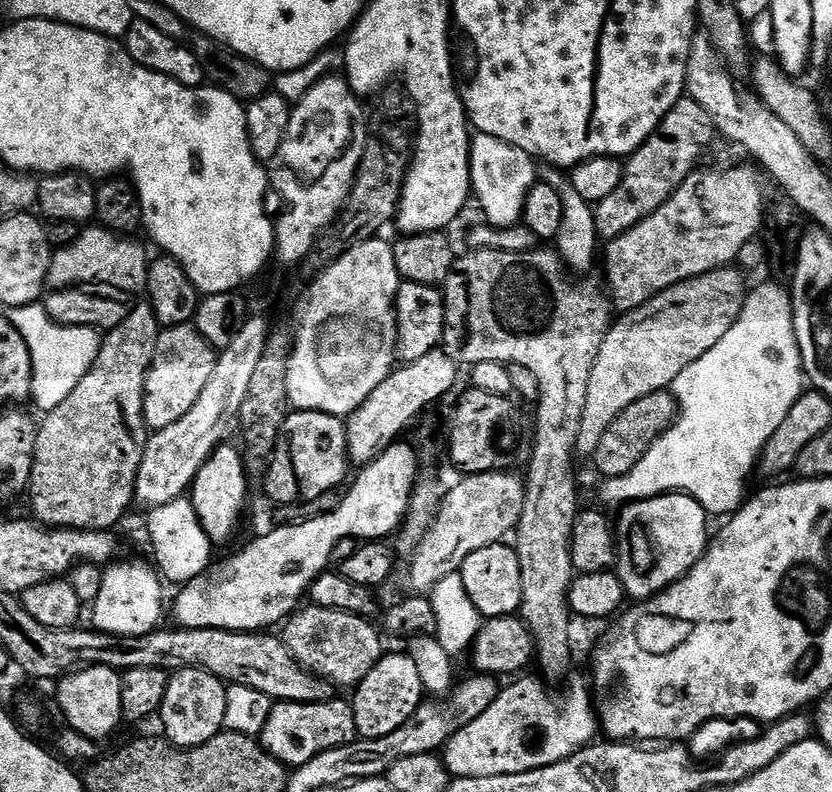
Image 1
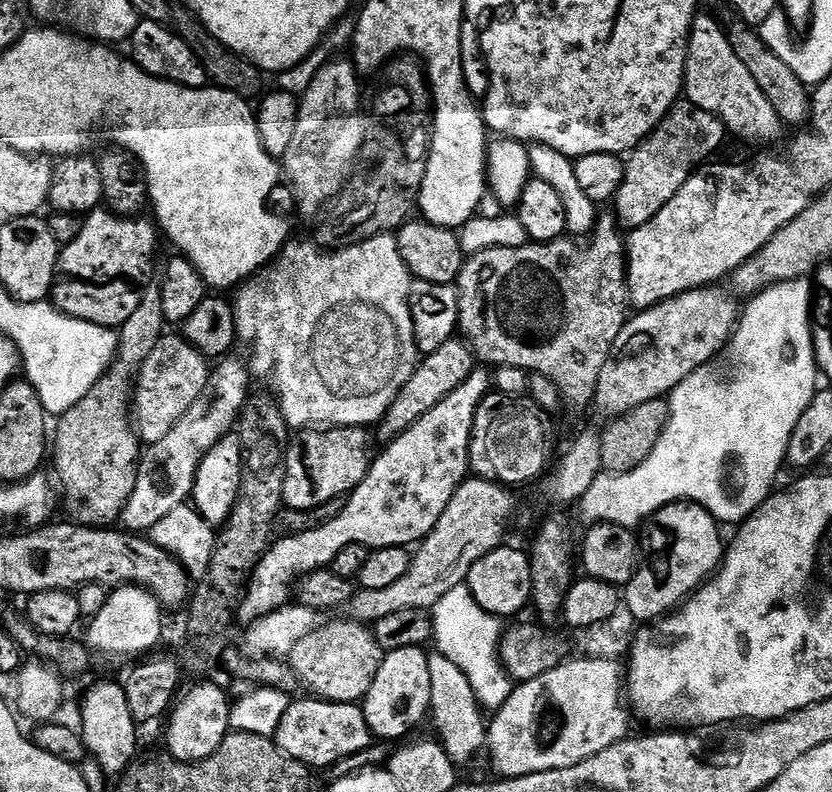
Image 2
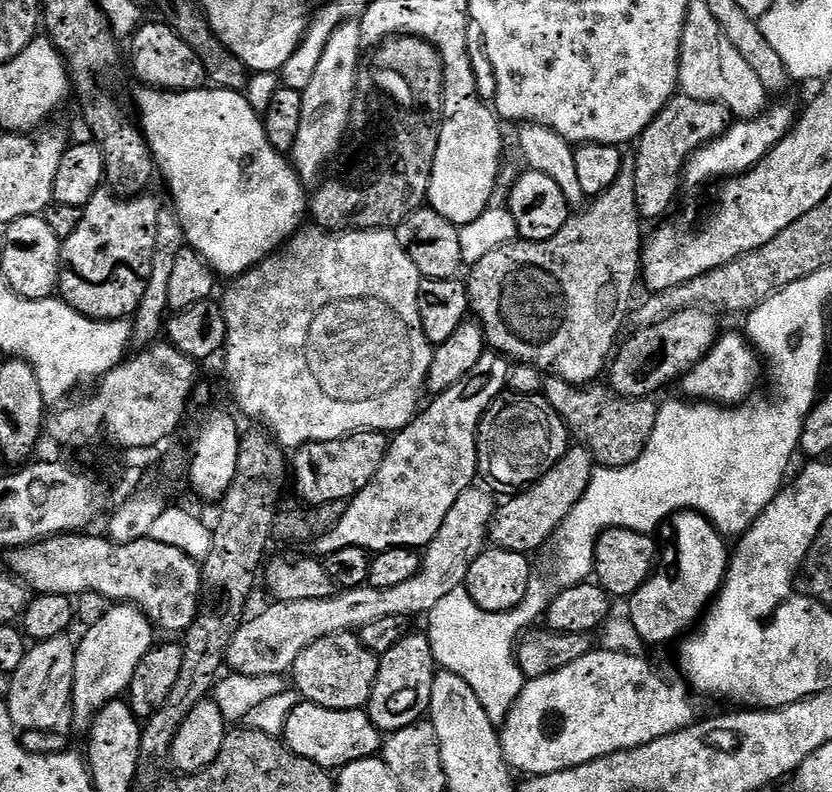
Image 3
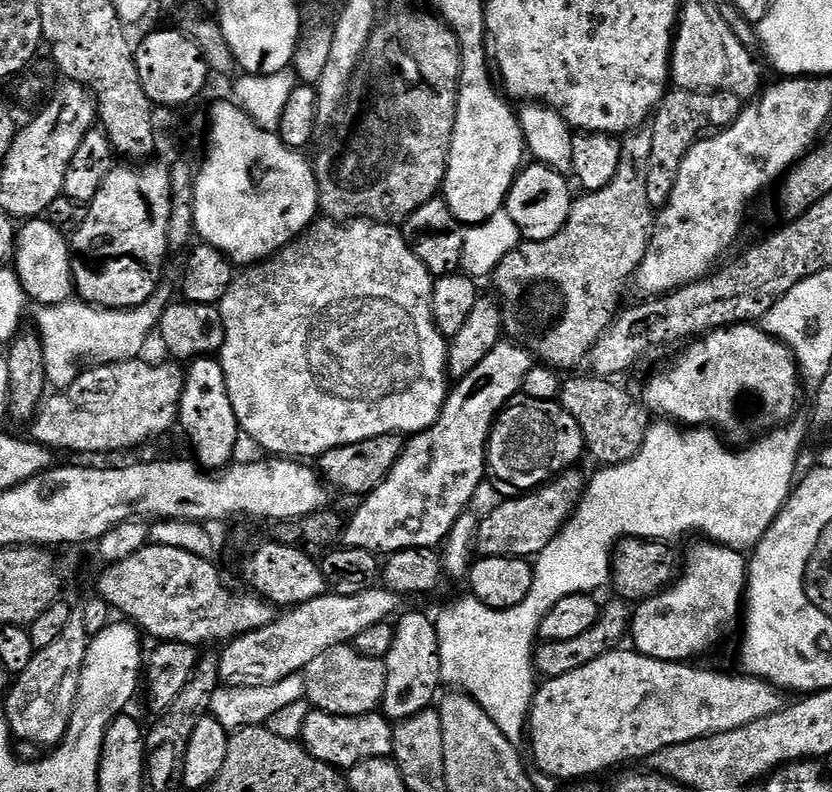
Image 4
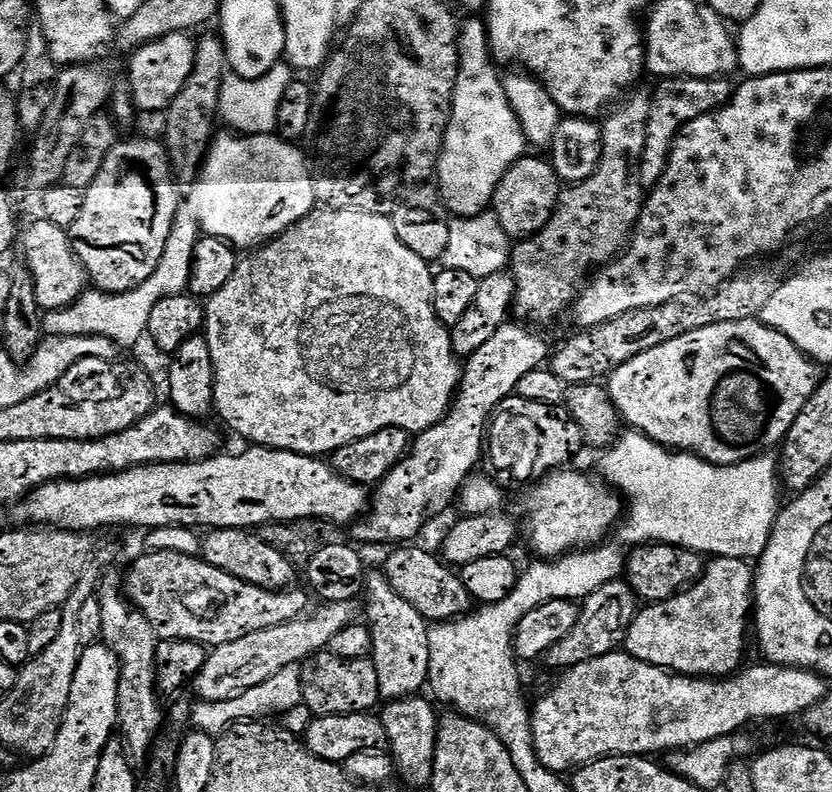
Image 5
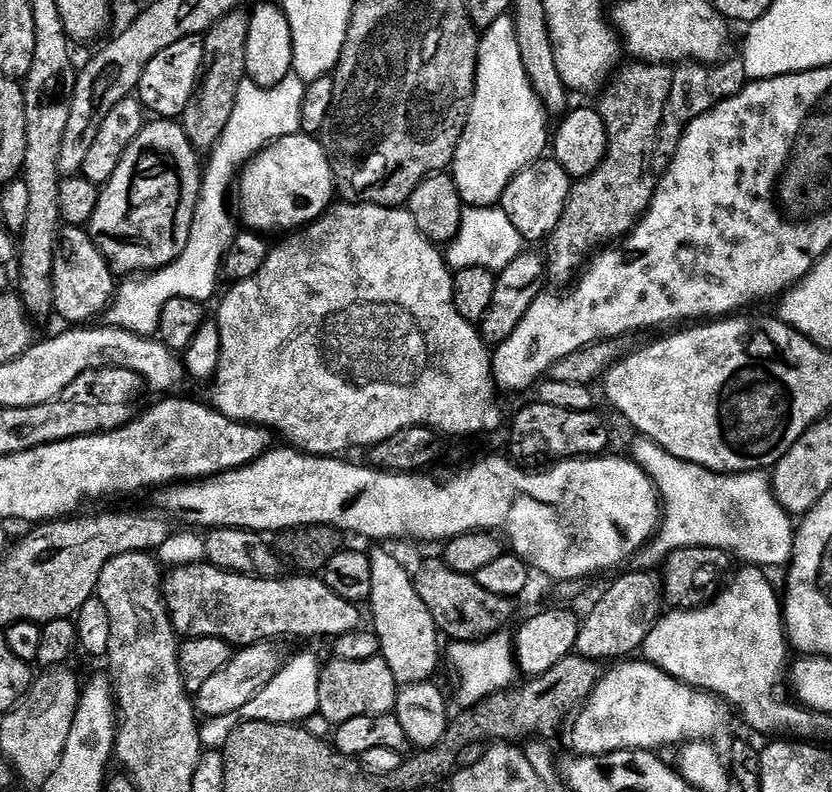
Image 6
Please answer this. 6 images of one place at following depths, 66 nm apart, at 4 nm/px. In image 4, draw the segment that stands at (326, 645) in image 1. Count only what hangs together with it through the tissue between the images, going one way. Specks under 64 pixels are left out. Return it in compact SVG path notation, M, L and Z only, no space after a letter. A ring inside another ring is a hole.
M347 643L336 644L325 652L320 652L309 662L303 670L304 693L309 705L321 712L329 712L335 716L365 716L367 712L379 709L380 699L384 693L384 674L386 668L379 659L364 656L355 647Z

